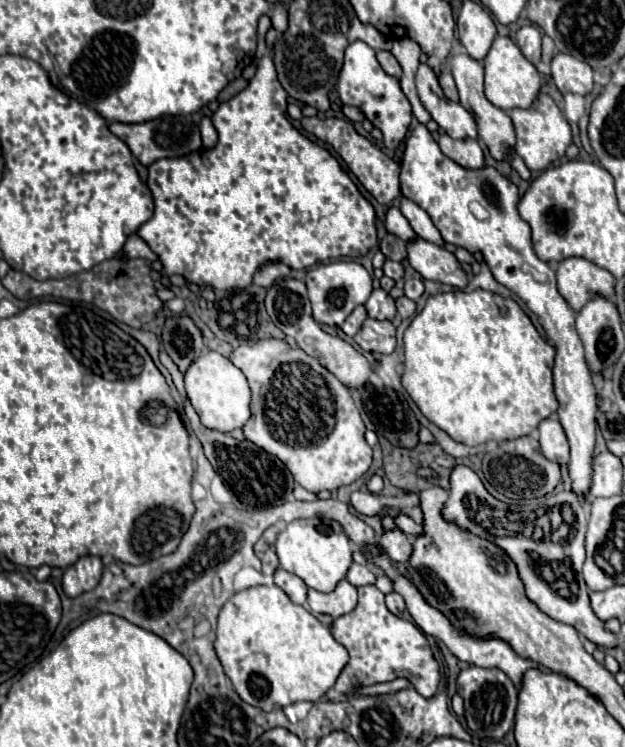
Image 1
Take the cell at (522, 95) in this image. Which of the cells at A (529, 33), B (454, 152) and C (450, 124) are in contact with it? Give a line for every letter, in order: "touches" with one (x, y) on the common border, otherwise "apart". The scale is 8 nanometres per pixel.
A: touches (523, 54)
B: apart
C: apart

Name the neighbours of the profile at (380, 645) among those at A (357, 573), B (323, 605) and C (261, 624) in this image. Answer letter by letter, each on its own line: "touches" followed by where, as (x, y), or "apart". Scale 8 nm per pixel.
A: touches (365, 584)
B: touches (353, 608)
C: touches (345, 649)

